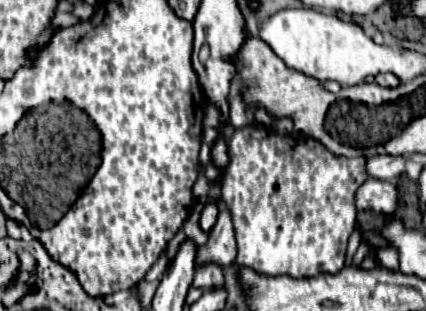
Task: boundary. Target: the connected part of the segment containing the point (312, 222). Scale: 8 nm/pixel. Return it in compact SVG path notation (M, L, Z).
M253 118L245 128L229 138L231 162L223 172L223 204L233 214L237 236L237 264L253 268L267 276L287 274L291 278L315 278L319 274L337 274L345 266L347 240L353 232L357 208L355 190L367 180L365 158L345 158L331 154L313 138L295 134L281 136L273 128L259 126Z

